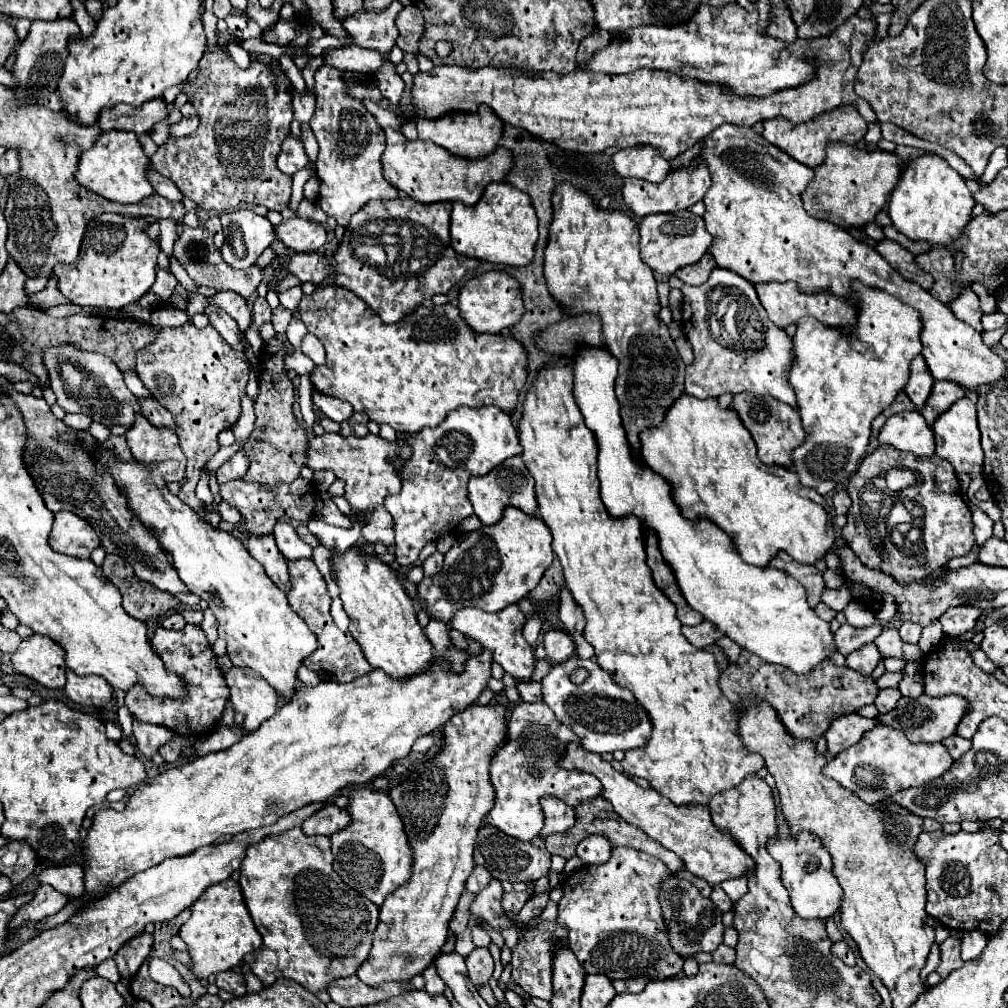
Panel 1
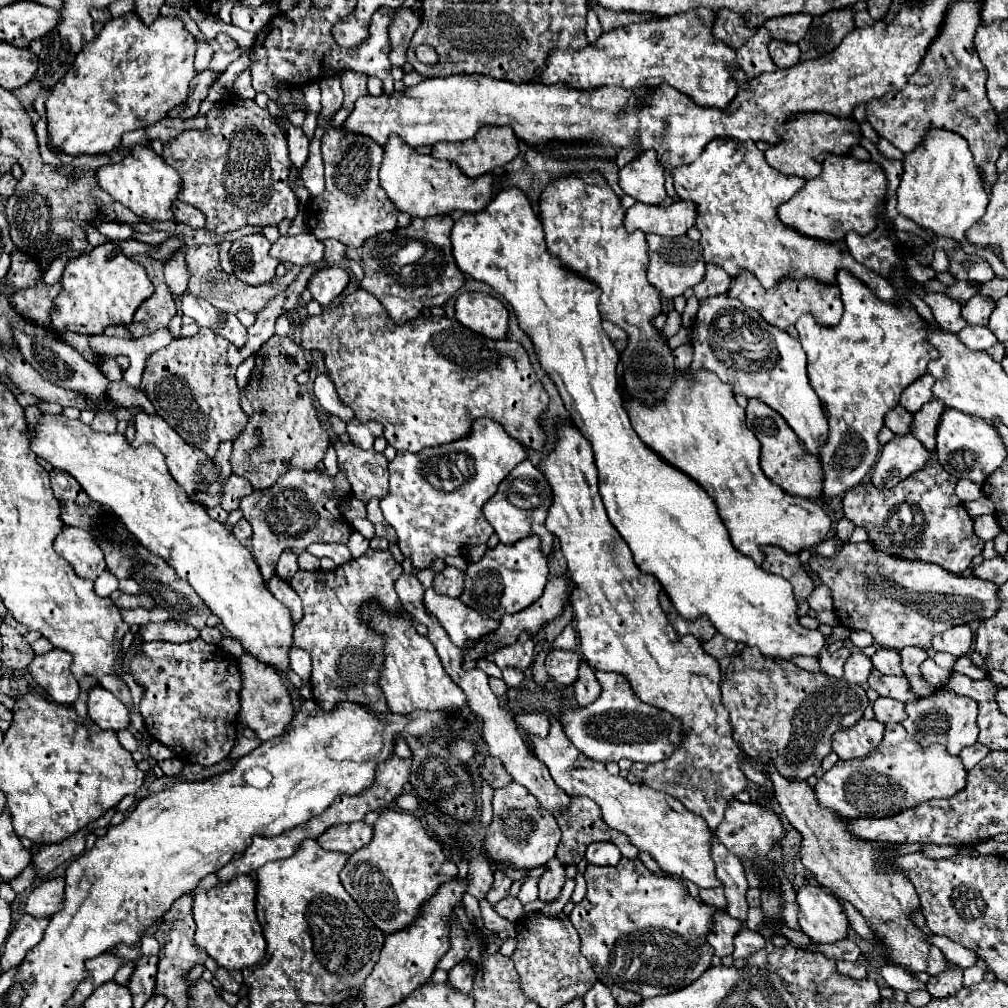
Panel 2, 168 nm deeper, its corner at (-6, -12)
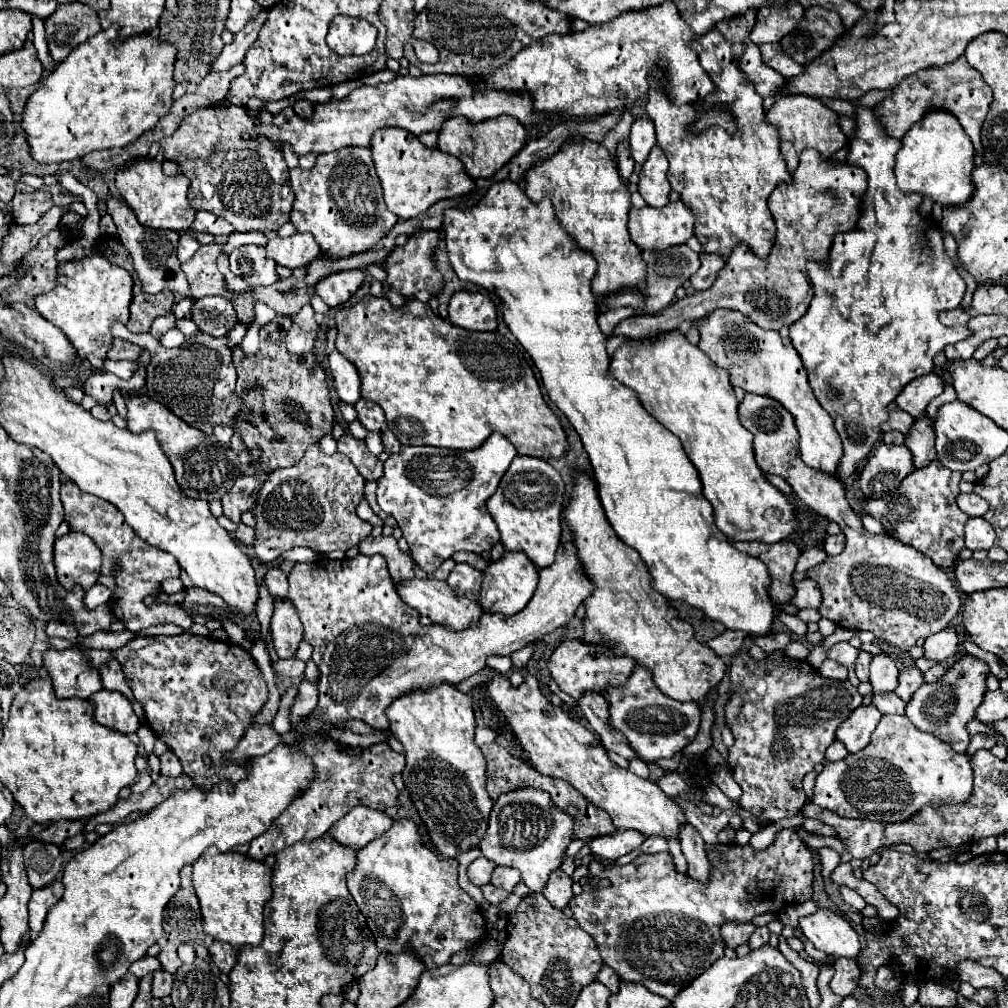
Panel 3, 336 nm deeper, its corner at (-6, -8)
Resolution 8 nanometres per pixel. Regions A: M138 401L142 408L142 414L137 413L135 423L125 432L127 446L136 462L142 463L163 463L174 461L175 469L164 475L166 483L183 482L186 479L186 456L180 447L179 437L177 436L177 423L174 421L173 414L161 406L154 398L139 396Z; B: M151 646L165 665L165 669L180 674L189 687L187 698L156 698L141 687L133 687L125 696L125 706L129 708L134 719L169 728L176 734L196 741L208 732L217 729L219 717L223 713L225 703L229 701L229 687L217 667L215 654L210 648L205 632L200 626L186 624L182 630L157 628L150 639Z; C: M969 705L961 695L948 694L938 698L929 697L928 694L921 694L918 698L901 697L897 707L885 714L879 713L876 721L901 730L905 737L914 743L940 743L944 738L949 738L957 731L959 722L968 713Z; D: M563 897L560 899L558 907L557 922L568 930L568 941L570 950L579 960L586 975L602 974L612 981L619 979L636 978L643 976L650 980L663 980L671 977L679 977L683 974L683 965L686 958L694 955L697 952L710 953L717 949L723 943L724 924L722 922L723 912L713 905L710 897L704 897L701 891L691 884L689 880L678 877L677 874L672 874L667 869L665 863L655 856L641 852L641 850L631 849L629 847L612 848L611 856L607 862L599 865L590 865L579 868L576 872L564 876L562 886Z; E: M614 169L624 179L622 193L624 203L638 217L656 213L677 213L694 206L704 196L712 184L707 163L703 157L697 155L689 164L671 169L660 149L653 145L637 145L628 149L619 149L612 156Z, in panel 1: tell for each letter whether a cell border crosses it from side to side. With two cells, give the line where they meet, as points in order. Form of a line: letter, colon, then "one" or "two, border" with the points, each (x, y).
A: two, border (141, 414), (155, 426), (159, 428), (167, 427), (175, 431)
B: one
C: one
D: two, border (672, 874), (660, 884), (657, 899), (668, 943), (676, 953), (685, 958)
E: two, border (670, 170), (660, 181), (656, 182), (636, 177), (624, 179)

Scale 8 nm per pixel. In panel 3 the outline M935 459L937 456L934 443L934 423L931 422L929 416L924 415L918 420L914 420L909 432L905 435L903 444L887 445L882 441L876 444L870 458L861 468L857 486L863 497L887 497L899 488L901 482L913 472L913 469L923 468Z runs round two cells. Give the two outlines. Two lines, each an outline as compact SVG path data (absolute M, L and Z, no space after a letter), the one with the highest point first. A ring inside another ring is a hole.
M929 416L914 420L909 432L905 435L905 446L913 454L914 469L923 468L927 463L937 459L934 443L934 423Z
M878 442L861 468L857 486L863 497L887 497L913 472L913 454L905 446Z

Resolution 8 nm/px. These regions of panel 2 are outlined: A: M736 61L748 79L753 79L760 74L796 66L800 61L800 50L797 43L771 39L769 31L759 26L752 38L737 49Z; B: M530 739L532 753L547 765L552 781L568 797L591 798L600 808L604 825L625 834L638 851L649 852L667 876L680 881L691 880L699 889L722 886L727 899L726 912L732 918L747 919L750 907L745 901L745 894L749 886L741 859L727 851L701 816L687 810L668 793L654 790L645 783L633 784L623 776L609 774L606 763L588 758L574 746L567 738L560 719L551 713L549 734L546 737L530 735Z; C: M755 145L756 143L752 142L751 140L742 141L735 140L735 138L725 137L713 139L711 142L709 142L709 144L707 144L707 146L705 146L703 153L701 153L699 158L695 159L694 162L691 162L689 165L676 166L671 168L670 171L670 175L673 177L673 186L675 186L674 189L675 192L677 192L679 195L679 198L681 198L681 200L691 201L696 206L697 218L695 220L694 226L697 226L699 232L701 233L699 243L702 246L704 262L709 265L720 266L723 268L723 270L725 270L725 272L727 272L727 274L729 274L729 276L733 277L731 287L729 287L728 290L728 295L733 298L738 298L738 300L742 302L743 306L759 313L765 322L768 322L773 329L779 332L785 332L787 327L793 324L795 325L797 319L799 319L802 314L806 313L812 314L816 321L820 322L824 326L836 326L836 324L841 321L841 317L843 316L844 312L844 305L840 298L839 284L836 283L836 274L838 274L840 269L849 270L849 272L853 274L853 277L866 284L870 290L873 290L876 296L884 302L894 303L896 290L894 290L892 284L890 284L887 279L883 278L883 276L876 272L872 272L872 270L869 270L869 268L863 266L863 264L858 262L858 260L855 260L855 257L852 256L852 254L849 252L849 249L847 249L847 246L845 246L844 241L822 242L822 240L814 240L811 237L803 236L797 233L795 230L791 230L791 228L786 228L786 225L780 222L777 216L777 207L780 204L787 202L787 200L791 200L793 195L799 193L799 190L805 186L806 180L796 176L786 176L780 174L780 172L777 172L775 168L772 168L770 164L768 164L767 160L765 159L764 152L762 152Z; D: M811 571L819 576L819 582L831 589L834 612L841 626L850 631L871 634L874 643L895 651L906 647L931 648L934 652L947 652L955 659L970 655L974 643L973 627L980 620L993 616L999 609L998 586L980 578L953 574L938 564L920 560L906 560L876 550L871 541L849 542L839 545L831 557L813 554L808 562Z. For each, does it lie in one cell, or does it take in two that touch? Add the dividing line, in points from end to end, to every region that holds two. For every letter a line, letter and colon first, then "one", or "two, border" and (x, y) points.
A: two, border (771, 39), (767, 44), (767, 51), (778, 68)
B: two, border (713, 832), (709, 840), (710, 858), (714, 864), (714, 875), (722, 885)
C: two, border (733, 278), (739, 272), (751, 272), (768, 288), (786, 276), (808, 276), (835, 283)
D: two, border (973, 626), (963, 623), (945, 629), (930, 641), (931, 646)

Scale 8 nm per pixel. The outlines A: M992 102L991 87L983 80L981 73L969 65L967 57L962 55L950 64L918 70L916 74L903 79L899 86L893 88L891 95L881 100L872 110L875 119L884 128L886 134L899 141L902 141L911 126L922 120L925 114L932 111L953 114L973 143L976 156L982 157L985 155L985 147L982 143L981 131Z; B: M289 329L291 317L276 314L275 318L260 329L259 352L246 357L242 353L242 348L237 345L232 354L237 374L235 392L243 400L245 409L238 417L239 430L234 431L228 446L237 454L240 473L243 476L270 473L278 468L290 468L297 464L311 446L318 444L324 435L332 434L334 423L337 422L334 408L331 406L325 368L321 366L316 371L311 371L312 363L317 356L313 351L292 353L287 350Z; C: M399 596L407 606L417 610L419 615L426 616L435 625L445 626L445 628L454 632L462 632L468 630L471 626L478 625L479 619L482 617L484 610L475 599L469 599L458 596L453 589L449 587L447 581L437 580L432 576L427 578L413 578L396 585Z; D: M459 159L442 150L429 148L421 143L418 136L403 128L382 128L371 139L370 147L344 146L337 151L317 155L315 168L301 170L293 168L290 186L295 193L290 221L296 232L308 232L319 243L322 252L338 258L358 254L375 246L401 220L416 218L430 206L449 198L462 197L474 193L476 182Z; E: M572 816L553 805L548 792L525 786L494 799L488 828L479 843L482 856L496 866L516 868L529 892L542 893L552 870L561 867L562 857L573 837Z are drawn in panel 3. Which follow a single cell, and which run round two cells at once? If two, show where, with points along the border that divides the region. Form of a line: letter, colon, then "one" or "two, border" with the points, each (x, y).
A: one
B: one
C: one
D: two, border (370, 147), (374, 169), (382, 189), (383, 201), (400, 218)
E: one

